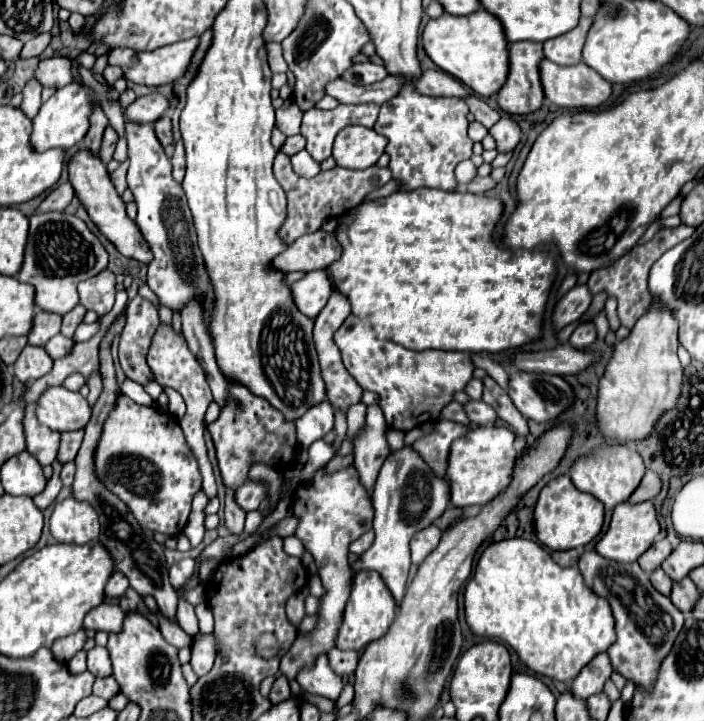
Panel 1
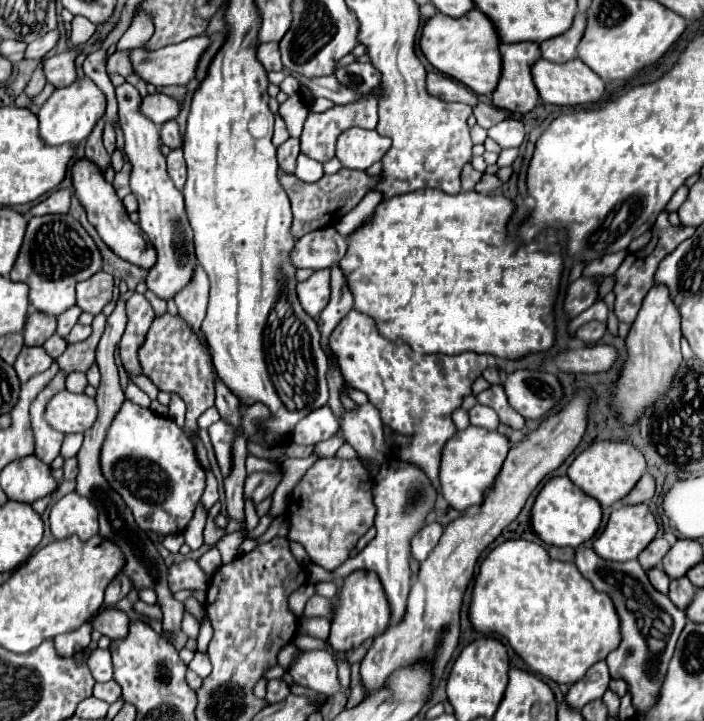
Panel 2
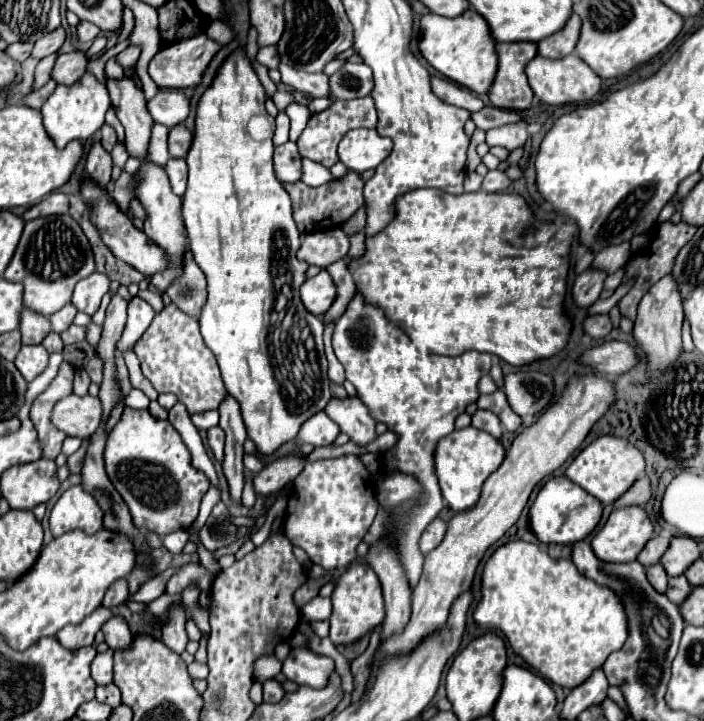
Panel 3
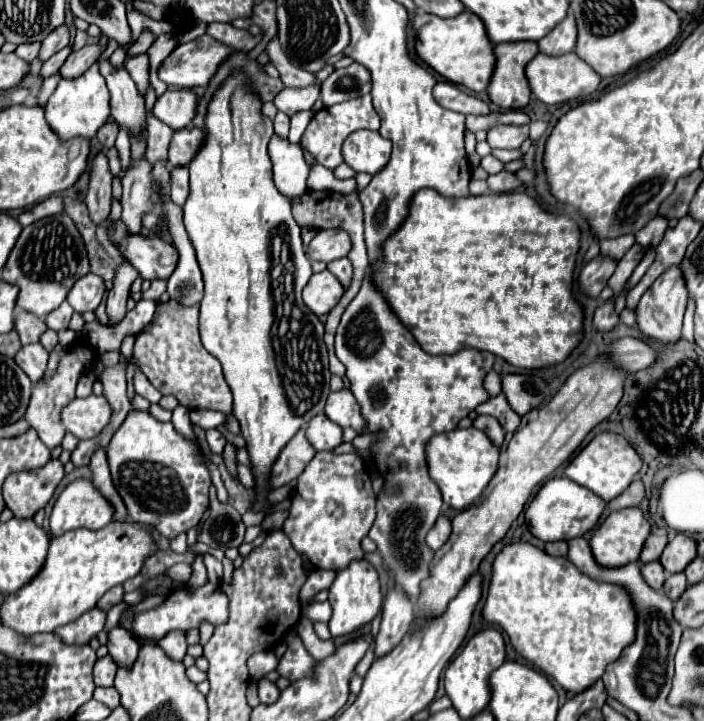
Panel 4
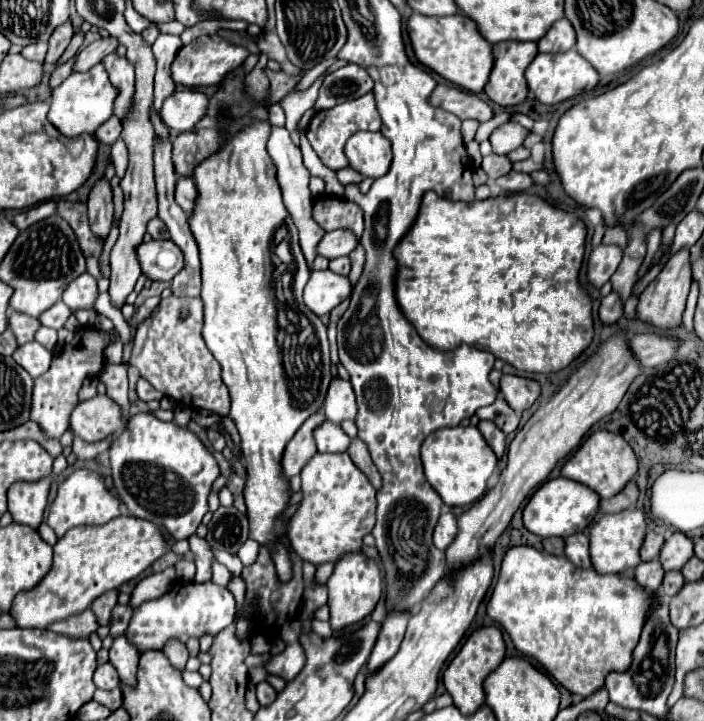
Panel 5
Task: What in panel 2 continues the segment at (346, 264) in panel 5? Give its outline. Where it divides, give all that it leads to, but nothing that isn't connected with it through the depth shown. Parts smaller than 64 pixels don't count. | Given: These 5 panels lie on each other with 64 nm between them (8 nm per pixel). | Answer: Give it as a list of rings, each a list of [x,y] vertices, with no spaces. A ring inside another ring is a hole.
[[[332,266],[332,298],[328,302],[328,306],[322,310],[320,318],[318,318],[318,328],[320,328],[320,344],[328,356],[328,368],[336,366],[336,354],[330,350],[330,334],[334,332],[334,328],[340,324],[340,320],[348,314],[348,310],[352,308],[352,294],[346,286],[346,278],[342,276],[338,266]]]

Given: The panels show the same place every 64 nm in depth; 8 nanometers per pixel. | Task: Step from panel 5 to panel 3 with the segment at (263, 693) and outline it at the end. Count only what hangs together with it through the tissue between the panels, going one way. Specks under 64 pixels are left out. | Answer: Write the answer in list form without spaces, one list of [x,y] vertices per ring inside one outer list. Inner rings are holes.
[[[266,680],[264,682],[264,702],[280,702],[284,698],[286,690],[282,688],[280,682],[276,680]]]

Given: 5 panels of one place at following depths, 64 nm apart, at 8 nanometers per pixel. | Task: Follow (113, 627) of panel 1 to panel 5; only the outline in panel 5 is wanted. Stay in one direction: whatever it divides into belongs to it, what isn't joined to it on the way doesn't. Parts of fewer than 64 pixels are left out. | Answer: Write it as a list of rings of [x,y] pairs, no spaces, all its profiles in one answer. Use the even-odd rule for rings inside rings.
[[[124,634],[114,638],[112,648],[110,648],[110,662],[116,666],[122,684],[128,684],[128,686],[136,684],[138,656],[140,656],[140,652],[136,652],[136,648],[132,648],[132,644],[128,644],[128,638]]]

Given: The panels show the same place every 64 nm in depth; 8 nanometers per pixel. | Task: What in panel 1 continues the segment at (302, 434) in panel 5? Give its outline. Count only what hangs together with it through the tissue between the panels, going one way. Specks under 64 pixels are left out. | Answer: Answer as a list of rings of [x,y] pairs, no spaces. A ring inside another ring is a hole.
[[[248,480],[240,490],[236,490],[234,500],[236,500],[236,504],[238,504],[244,512],[250,512],[250,510],[258,510],[260,502],[264,500],[264,496],[266,496],[264,488],[262,488],[260,484]]]

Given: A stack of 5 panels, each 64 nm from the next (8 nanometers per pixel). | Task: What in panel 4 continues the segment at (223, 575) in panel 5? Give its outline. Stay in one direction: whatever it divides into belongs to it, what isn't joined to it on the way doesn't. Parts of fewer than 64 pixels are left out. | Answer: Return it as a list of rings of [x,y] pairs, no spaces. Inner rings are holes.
[[[202,554],[202,560],[204,560],[204,566],[208,570],[208,580],[214,582],[214,584],[220,584],[220,580],[222,580],[222,564],[220,564],[220,560],[216,560],[212,554]]]

